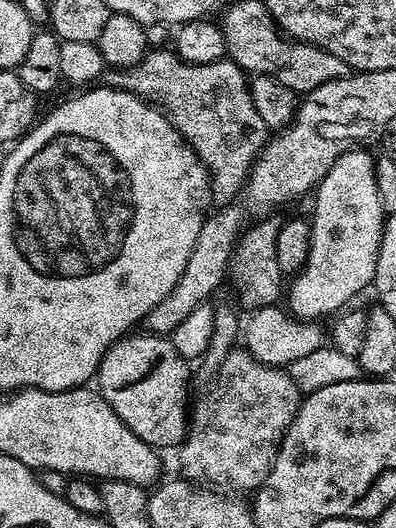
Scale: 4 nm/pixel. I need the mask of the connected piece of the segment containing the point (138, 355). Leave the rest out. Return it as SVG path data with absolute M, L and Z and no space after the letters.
M154 333L142 334L121 338L108 349L99 363L97 390L113 413L117 413L141 441L156 449L175 449L187 438L189 430L189 363L173 349L170 338Z

